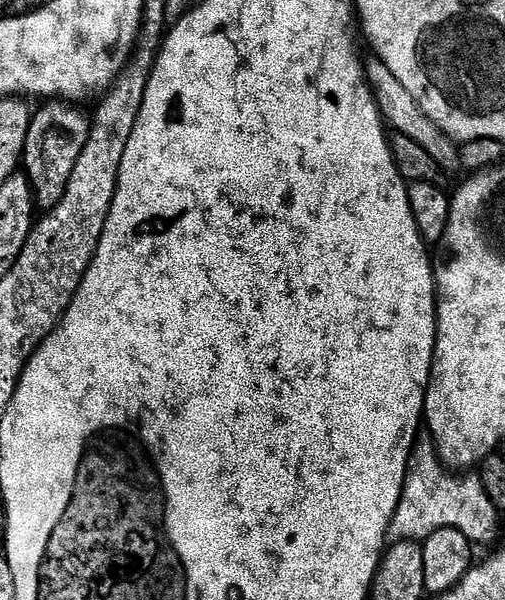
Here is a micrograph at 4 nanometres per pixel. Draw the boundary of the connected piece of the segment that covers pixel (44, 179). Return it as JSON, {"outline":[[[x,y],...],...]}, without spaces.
{"outline":[[[50,101],[47,107],[35,110],[30,117],[30,132],[26,138],[26,147],[22,151],[22,163],[28,172],[30,185],[34,193],[37,206],[42,209],[49,209],[58,204],[58,200],[64,197],[68,189],[68,181],[72,177],[72,169],[84,149],[84,145],[90,136],[90,123],[76,111],[73,106],[62,101]]]}

